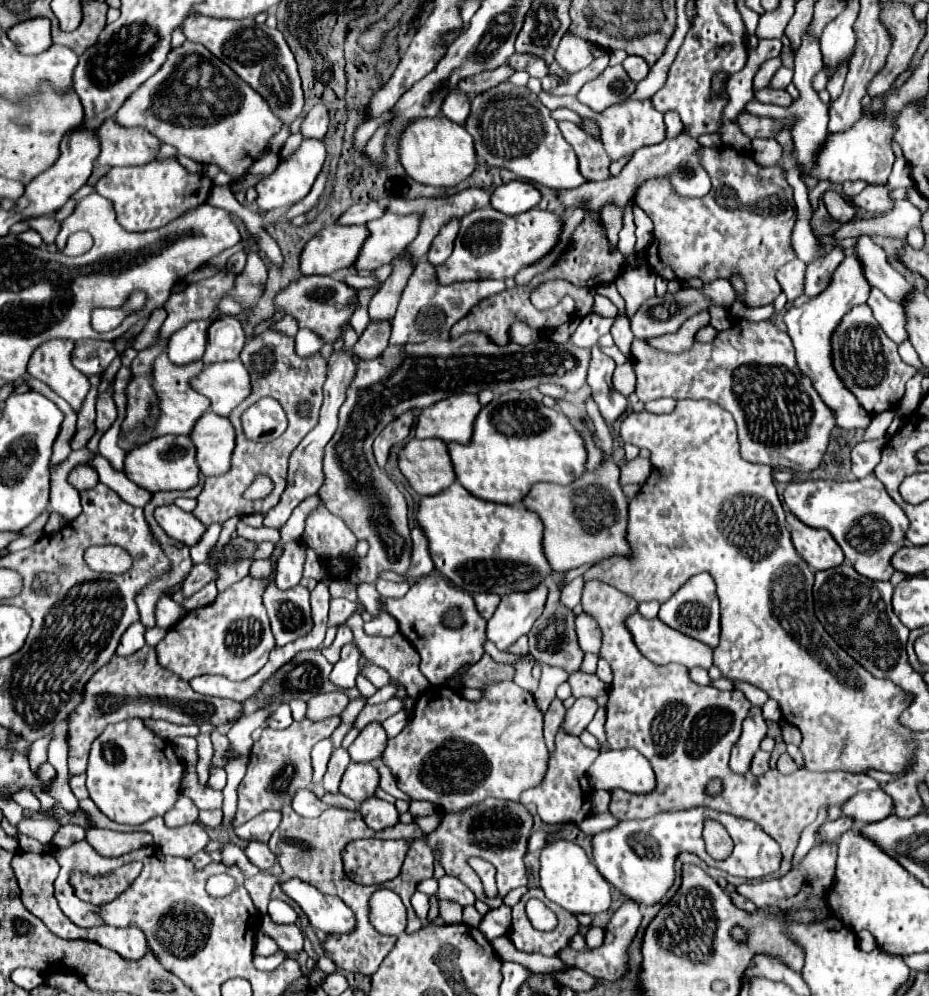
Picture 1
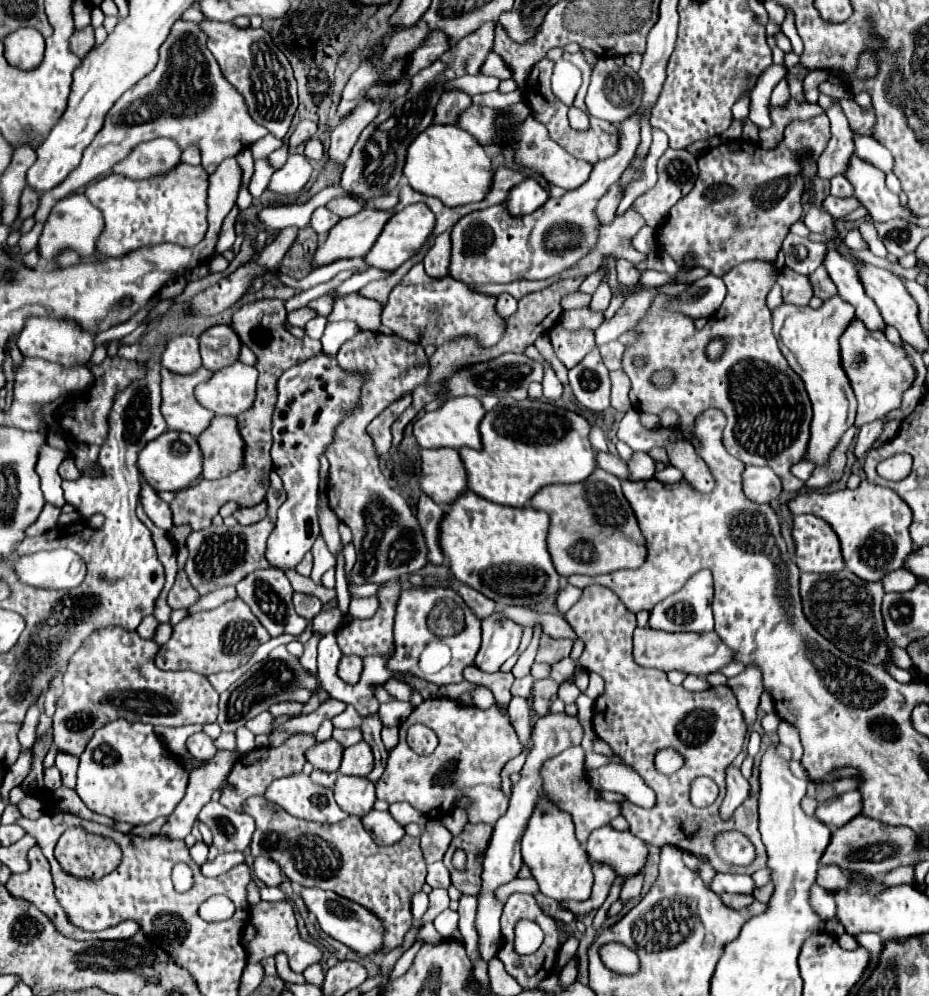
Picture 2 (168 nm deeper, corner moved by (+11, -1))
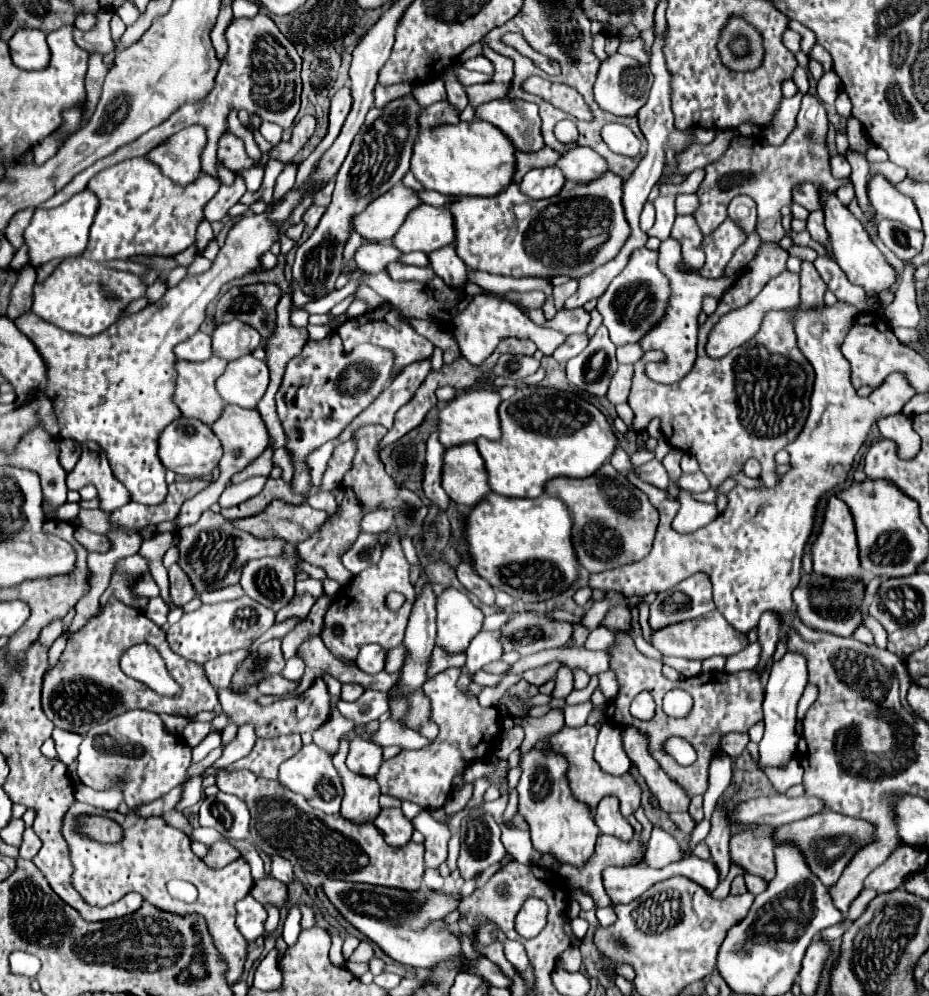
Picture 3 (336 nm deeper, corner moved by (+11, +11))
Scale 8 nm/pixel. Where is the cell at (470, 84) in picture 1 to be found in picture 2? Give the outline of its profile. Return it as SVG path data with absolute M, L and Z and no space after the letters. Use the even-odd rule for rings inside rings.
M452 88L448 92L442 94L438 106L436 106L436 116L434 116L434 122L438 124L456 124L456 118L458 114L472 104L472 96L458 90L458 88Z

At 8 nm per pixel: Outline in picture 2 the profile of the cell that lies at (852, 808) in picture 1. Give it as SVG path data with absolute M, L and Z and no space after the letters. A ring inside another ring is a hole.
M846 792L846 794L840 794L836 798L822 802L816 808L816 818L822 820L830 828L840 828L842 824L850 822L860 812L862 812L860 792Z

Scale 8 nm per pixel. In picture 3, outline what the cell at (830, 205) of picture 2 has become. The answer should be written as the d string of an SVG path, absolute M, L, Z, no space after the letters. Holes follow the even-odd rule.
M800 184L794 188L794 202L804 206L806 210L820 210L820 196L814 184Z

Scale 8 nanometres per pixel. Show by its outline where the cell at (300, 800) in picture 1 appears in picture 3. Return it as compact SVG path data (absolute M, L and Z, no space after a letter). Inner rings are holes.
M308 744L308 746L302 746L302 750L292 756L290 760L286 760L282 766L280 766L280 776L278 780L288 786L292 792L296 794L302 794L310 806L314 808L320 808L322 812L326 814L336 814L340 812L340 800L344 796L344 790L342 790L342 780L338 776L338 770L334 768L332 764L332 756L318 748L316 744Z

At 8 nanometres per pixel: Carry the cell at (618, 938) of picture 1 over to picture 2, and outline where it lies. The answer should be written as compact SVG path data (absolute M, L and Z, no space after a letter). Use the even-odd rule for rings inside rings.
M632 876L628 878L624 884L622 884L622 890L620 890L620 902L624 906L628 906L632 900L636 900L640 896L640 890L642 890L642 876Z

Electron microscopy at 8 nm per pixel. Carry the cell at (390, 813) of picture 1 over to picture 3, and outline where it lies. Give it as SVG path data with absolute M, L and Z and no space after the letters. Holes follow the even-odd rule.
M386 808L386 810L382 810L378 814L378 818L374 820L374 826L384 832L384 840L390 846L400 848L400 846L404 846L404 844L408 844L412 840L414 826L402 814L400 808Z

